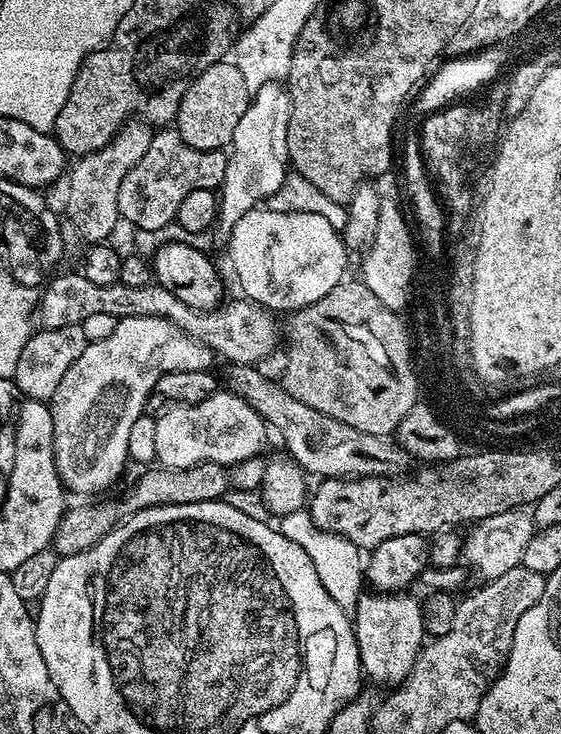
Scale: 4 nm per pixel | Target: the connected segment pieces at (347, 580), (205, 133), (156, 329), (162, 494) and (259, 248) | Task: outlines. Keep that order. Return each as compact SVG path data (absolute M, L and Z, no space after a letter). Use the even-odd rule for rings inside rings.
M304 508L294 510L294 514L279 517L278 531L286 538L293 540L298 546L302 546L302 550L310 558L326 594L330 594L330 598L334 598L334 602L338 602L341 610L351 613L359 602L362 589L366 584L366 564L362 559L362 549L338 534L323 532L312 521L311 511Z
M227 59L220 60L214 66L202 70L186 94L182 94L182 106L178 106L174 121L176 133L182 142L186 142L186 146L194 146L194 150L227 149L234 138L238 121L242 119L242 114L246 114L249 99L245 79L238 66Z
M122 317L111 335L89 343L86 350L82 350L82 358L66 370L50 401L53 458L65 489L69 493L106 491L119 478L124 464L129 463L130 430L136 419L145 415L148 395L151 397L155 393L158 378L174 370L209 370L213 367L212 360L214 353L211 349L160 317Z
M204 461L188 468L166 468L152 466L132 484L132 489L125 494L124 500L117 504L80 504L77 508L69 507L57 526L54 539L57 557L73 556L92 548L106 534L110 534L117 524L134 512L162 505L194 505L204 501L214 501L225 497L229 491L227 467L218 463Z
M271 206L251 208L232 227L232 235L227 237L227 259L237 271L239 291L248 300L268 309L273 314L291 314L300 312L306 306L326 298L334 286L345 279L344 271L348 268L349 249L344 247L344 237L326 222L320 214L298 214L297 212L276 212Z

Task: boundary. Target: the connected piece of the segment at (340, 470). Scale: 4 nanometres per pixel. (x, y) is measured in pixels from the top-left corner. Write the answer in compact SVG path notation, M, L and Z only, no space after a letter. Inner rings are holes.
M232 364L228 369L227 391L232 392L238 398L242 398L253 410L264 419L265 425L272 428L280 435L284 448L289 457L295 460L305 473L316 478L400 478L410 465L410 457L399 444L393 442L387 436L375 436L374 434L362 434L362 430L354 430L354 426L346 426L346 422L338 422L338 418L330 418L326 414L306 406L306 402L298 402L284 389L283 384L263 376L259 367L250 364Z

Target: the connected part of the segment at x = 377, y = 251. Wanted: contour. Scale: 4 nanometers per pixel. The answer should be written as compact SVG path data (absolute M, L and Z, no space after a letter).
M383 199L376 216L377 231L362 262L362 283L384 306L392 311L403 311L410 294L410 282L414 274L416 240L396 203Z

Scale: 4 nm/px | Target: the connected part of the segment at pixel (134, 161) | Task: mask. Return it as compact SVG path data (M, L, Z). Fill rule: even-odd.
M133 118L120 128L120 132L102 150L79 157L67 173L68 180L68 220L76 227L76 232L84 242L104 242L121 223L118 210L118 190L122 178L138 166L142 154L146 154L152 141L154 128L139 118Z

